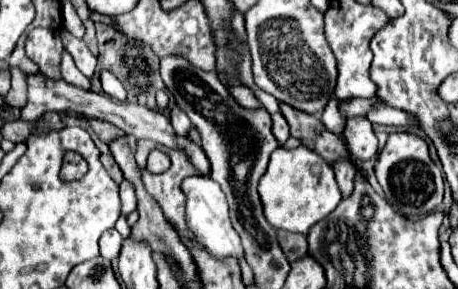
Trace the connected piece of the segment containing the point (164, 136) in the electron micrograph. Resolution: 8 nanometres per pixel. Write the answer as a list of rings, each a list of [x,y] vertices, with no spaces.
[[[39,73],[29,75],[27,83],[29,83],[29,99],[27,99],[27,105],[21,109],[21,119],[23,121],[35,121],[39,115],[43,115],[47,111],[57,111],[57,113],[73,111],[73,113],[79,113],[79,115],[85,115],[85,117],[109,121],[111,125],[117,125],[121,131],[125,131],[127,135],[135,135],[137,139],[139,137],[151,139],[151,141],[157,141],[157,143],[161,143],[161,145],[165,145],[169,149],[185,147],[189,151],[189,155],[191,155],[193,165],[197,165],[203,175],[209,175],[209,159],[205,157],[203,149],[197,147],[195,143],[191,143],[187,137],[177,135],[173,131],[171,123],[169,123],[167,113],[161,113],[161,111],[155,111],[155,109],[149,109],[149,107],[143,107],[143,105],[137,105],[137,103],[119,103],[119,101],[113,101],[107,95],[99,95],[99,93],[93,93],[93,91],[87,91],[87,89],[81,89],[81,87],[69,85],[65,81],[45,79]]]

